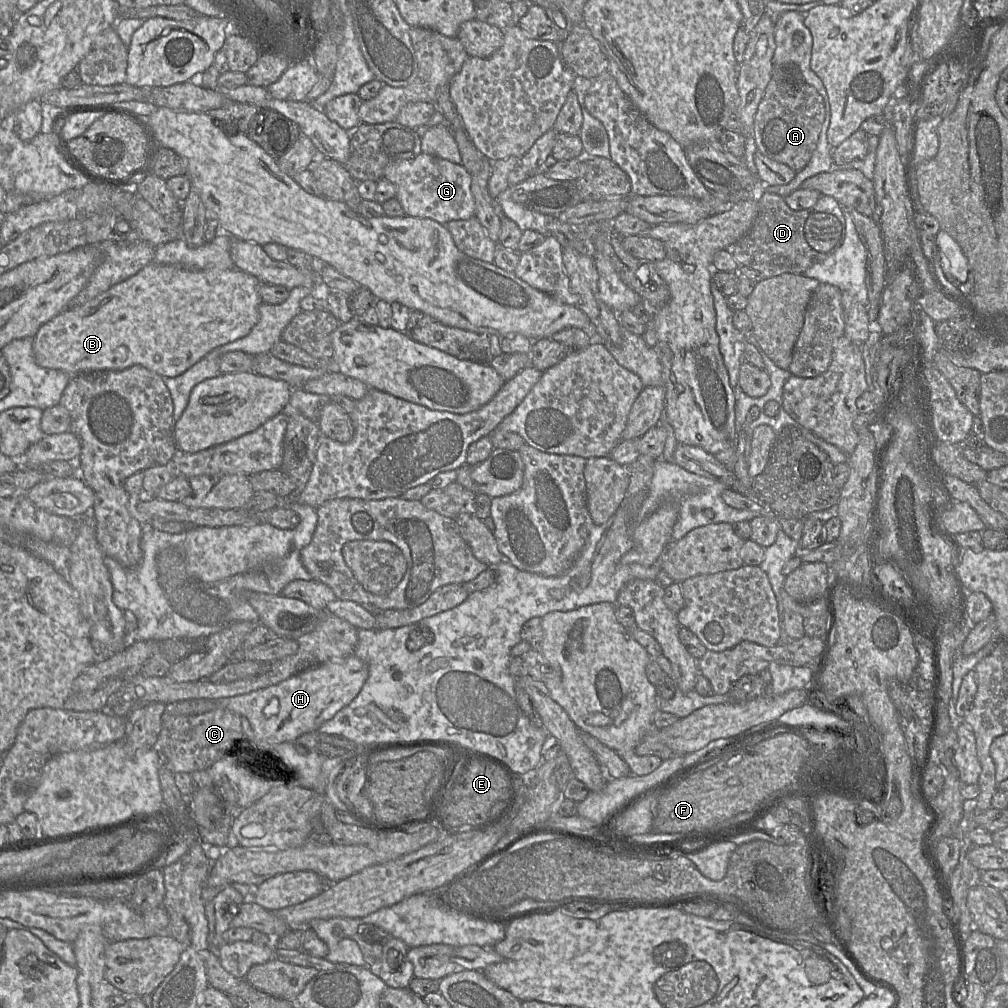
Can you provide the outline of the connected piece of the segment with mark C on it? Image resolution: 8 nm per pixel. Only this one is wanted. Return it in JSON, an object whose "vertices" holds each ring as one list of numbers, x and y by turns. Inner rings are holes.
{"vertices":[[216,708,200,715,192,715,190,724,193,737,188,741,173,739,168,729,161,729,153,749,158,753,162,766,172,773,209,769,216,761,228,755,232,747,243,740,242,716,224,708]]}

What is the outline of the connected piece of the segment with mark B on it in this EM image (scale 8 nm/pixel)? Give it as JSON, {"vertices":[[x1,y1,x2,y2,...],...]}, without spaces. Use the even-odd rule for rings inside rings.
{"vertices":[[153,262,142,268,134,276,113,286,96,298,79,306,68,307,61,314,43,324,34,337,34,358,39,366,63,371,71,377,94,370,121,371,140,365,163,378,174,378,186,372,215,348,234,342,250,333,259,320,258,309,262,303,259,295,261,284,258,278,237,268,191,270]]}

